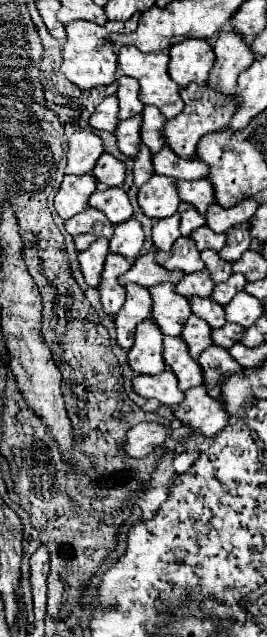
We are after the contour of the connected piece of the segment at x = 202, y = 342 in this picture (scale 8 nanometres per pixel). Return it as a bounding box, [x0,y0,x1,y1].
[181,316,213,358]

